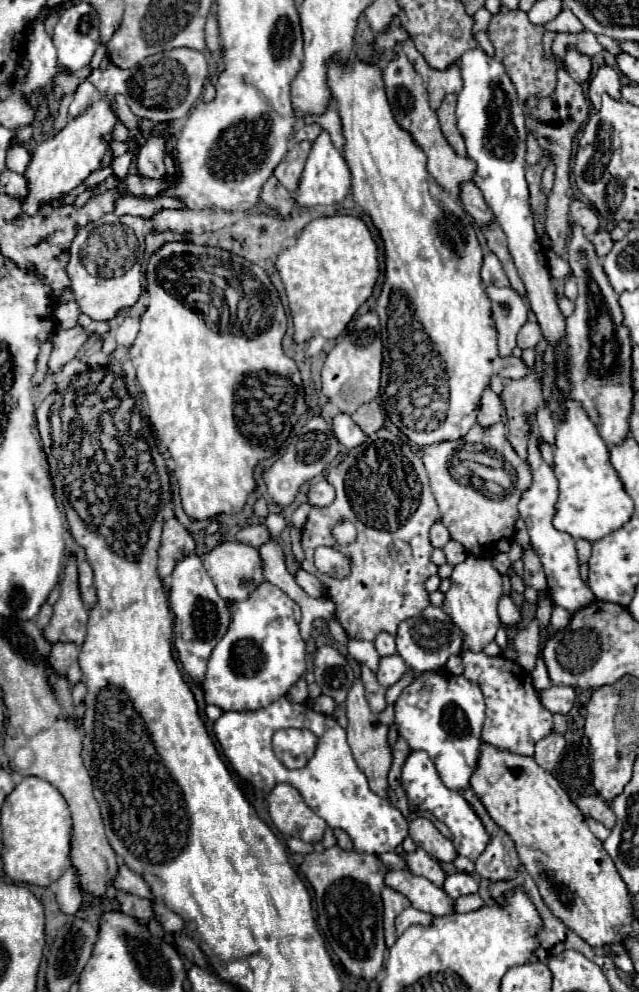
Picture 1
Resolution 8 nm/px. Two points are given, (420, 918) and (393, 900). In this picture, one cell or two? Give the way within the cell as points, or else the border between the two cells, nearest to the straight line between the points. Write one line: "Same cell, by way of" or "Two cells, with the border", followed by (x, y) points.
Two cells, with the border (398, 937), (395, 926), (396, 919), (404, 909), (407, 909), (411, 906)

